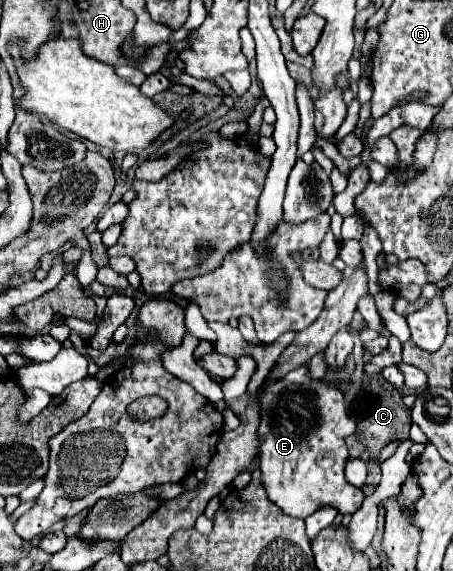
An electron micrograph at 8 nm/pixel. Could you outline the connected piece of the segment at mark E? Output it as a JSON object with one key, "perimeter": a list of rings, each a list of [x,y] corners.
{"perimeter":[[[296,369],[288,373],[282,381],[268,385],[266,391],[260,393],[262,399],[262,421],[258,429],[260,437],[260,469],[262,469],[262,485],[274,505],[282,509],[282,513],[298,519],[306,519],[314,511],[324,505],[334,507],[342,515],[352,515],[360,509],[364,501],[364,491],[360,487],[350,485],[344,479],[344,467],[348,461],[348,449],[344,439],[354,433],[354,421],[346,417],[346,409],[342,405],[342,393],[338,389],[328,387],[324,383],[312,383],[306,369]]]}

